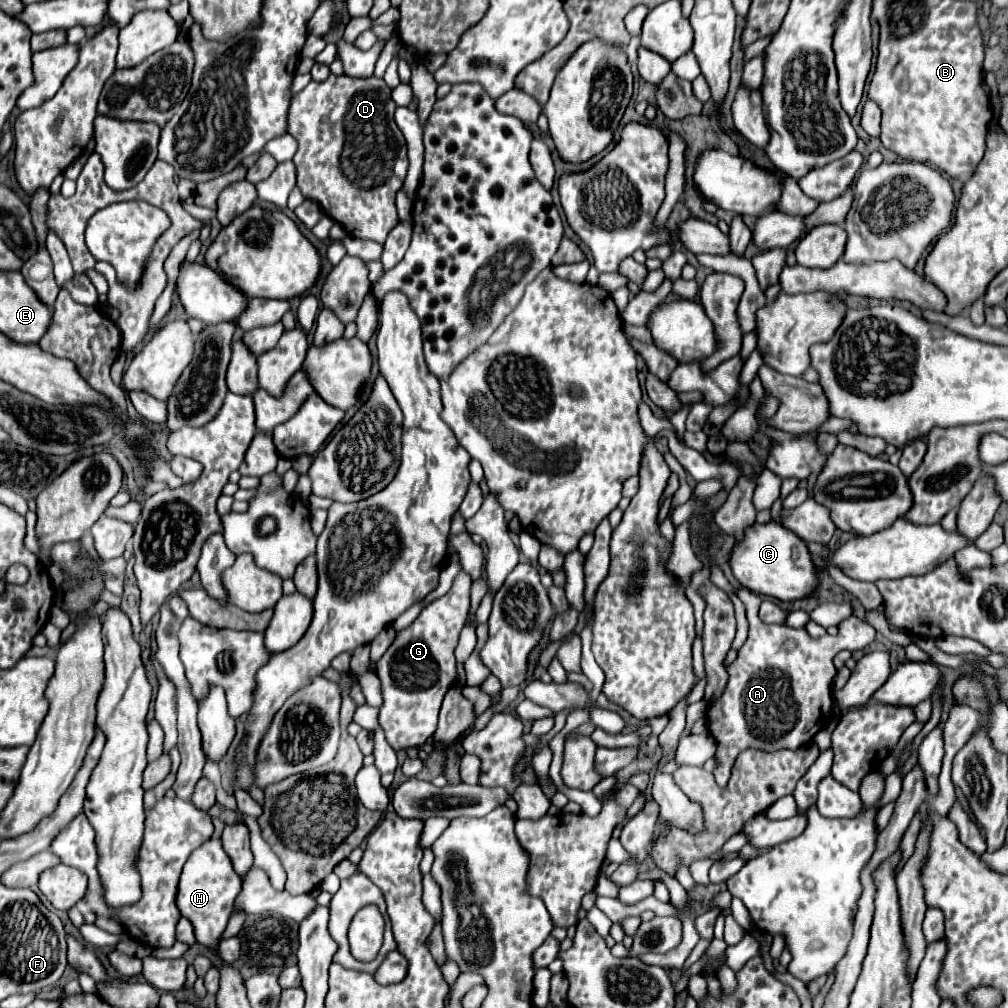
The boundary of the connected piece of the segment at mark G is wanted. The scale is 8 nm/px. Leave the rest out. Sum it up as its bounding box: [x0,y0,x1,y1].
[376,572,470,750]

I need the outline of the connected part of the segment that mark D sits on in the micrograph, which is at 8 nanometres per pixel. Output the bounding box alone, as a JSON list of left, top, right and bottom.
[288,74,408,244]

